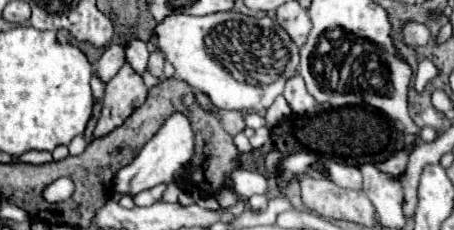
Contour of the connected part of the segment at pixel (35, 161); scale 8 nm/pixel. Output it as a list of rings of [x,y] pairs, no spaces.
[[[28,151],[28,153],[20,155],[18,161],[20,163],[30,163],[30,165],[44,165],[44,163],[52,161],[52,155],[46,153],[46,151]]]

